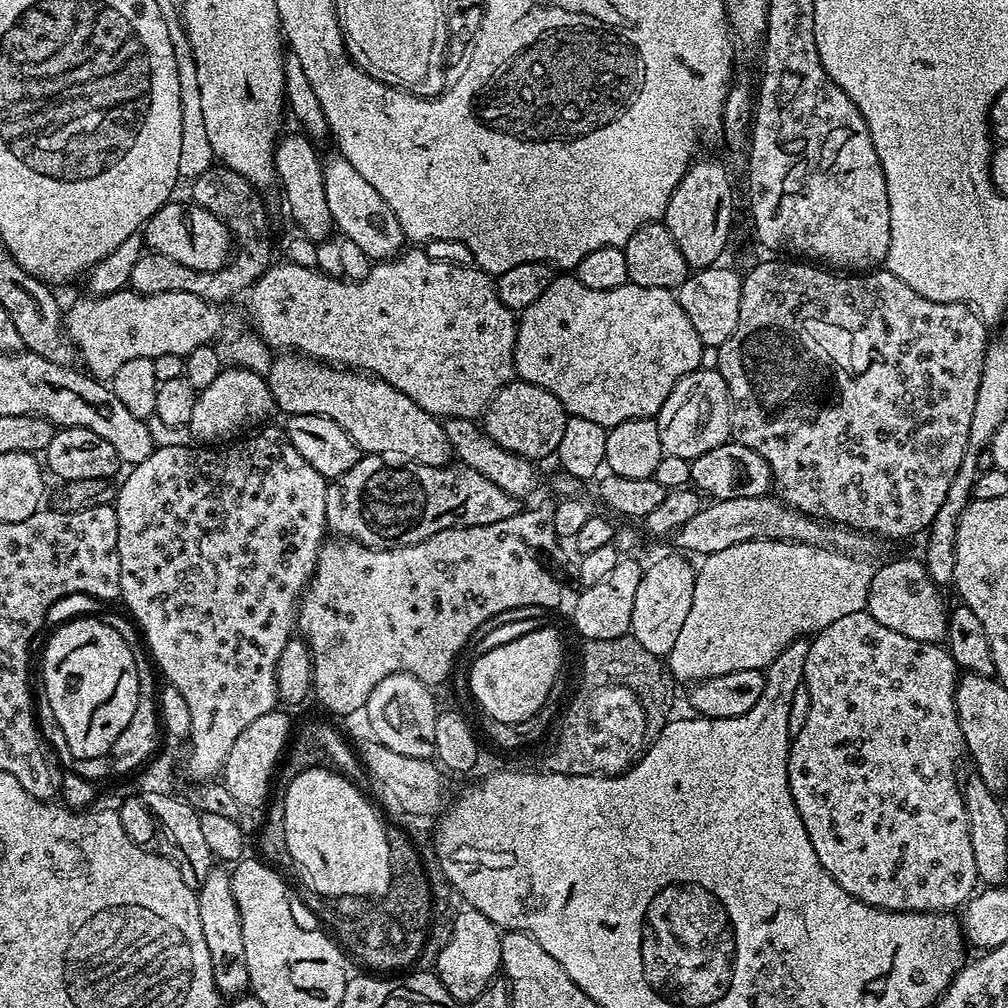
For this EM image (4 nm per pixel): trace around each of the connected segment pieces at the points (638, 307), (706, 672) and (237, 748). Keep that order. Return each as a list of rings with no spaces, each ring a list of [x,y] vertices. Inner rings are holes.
[[[568,274],[568,276],[557,275],[550,282],[550,286],[542,290],[542,298],[538,298],[530,307],[519,313],[516,343],[512,347],[512,363],[515,375],[519,379],[525,380],[527,384],[537,384],[550,390],[550,394],[554,394],[554,398],[562,402],[564,411],[569,416],[590,418],[590,422],[598,422],[598,426],[610,429],[627,420],[647,420],[656,417],[662,410],[666,398],[670,398],[676,383],[683,376],[688,376],[701,367],[700,352],[702,353],[702,345],[698,334],[694,334],[694,326],[690,326],[690,318],[686,318],[686,310],[682,310],[682,306],[677,302],[675,291],[629,283],[618,286],[618,290],[590,290],[590,286],[582,286],[582,282],[578,282],[575,275]]]
[[[751,540],[730,546],[730,550],[718,550],[703,557],[696,574],[694,602],[674,650],[666,657],[666,667],[677,681],[695,682],[711,676],[730,674],[751,668],[763,669],[775,658],[775,647],[764,649],[769,640],[775,646],[789,644],[805,634],[820,631],[826,618],[858,614],[868,606],[868,591],[877,565],[859,560],[856,554],[837,550],[831,546],[819,548],[813,544],[797,544],[791,540]]]
[[[273,710],[262,714],[262,718],[254,718],[254,722],[250,722],[250,726],[246,726],[246,730],[242,730],[238,738],[234,738],[234,746],[230,746],[230,754],[224,759],[222,783],[240,804],[241,809],[256,808],[263,800],[269,799],[268,779],[273,779],[289,747],[290,733],[294,728],[288,721],[287,714],[280,711]]]

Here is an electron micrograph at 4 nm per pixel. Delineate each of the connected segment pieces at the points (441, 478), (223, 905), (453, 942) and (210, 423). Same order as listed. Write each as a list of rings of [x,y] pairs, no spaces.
[[[364,454],[360,461],[346,474],[335,477],[328,485],[326,494],[327,527],[332,528],[337,537],[355,540],[368,548],[405,548],[422,542],[447,528],[469,528],[486,526],[490,522],[502,522],[502,518],[514,518],[522,511],[519,499],[511,496],[490,482],[485,474],[468,468],[461,462],[449,462],[442,466],[426,466],[413,462],[387,464],[383,455]]]
[[[213,867],[206,882],[202,882],[202,886],[198,889],[200,913],[202,914],[202,935],[206,938],[206,950],[210,950],[210,966],[214,972],[216,988],[224,998],[239,998],[249,991],[246,952],[242,946],[242,926],[240,925],[238,906],[234,902],[232,893],[232,878],[227,871],[223,872],[220,868],[223,867]]]
[[[465,907],[463,911],[452,920],[452,929],[449,930],[448,937],[436,956],[434,972],[451,996],[460,1001],[461,1005],[468,1006],[474,998],[478,998],[478,994],[482,994],[482,990],[486,990],[489,984],[497,979],[501,971],[502,932],[494,922],[490,922],[490,918],[486,918],[486,914],[469,907]]]
[[[241,366],[225,367],[218,374],[218,378],[214,378],[214,382],[206,386],[206,390],[198,393],[194,402],[194,415],[187,427],[192,432],[193,441],[204,446],[216,446],[229,438],[239,437],[249,430],[267,425],[271,421],[268,419],[271,418],[272,412],[276,411],[277,406],[268,389],[267,379],[261,373]]]

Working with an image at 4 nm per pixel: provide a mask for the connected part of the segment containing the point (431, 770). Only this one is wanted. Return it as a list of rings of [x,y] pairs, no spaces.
[[[374,738],[367,739],[355,741],[355,753],[359,763],[364,763],[364,768],[368,771],[368,776],[372,779],[372,784],[376,787],[381,802],[389,808],[389,813],[422,814],[426,810],[436,810],[440,803],[441,805],[445,803],[445,773],[431,759],[430,761],[423,760],[420,757],[423,755],[420,754],[390,750],[390,746],[382,746],[382,742]]]

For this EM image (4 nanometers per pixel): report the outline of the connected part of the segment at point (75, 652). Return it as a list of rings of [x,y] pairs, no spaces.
[[[72,620],[64,624],[48,640],[44,648],[44,696],[56,719],[59,735],[66,738],[68,756],[72,760],[98,760],[112,751],[114,742],[126,722],[134,715],[140,693],[140,671],[134,666],[130,646],[112,629],[111,623],[100,620]]]

